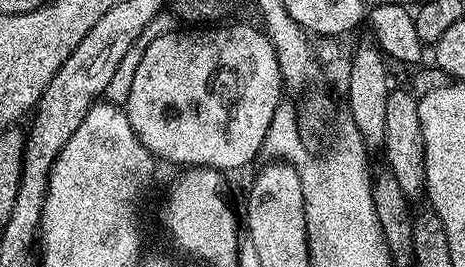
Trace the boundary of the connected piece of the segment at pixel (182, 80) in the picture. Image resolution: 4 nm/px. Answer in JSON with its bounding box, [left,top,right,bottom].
[125,23,285,171]

